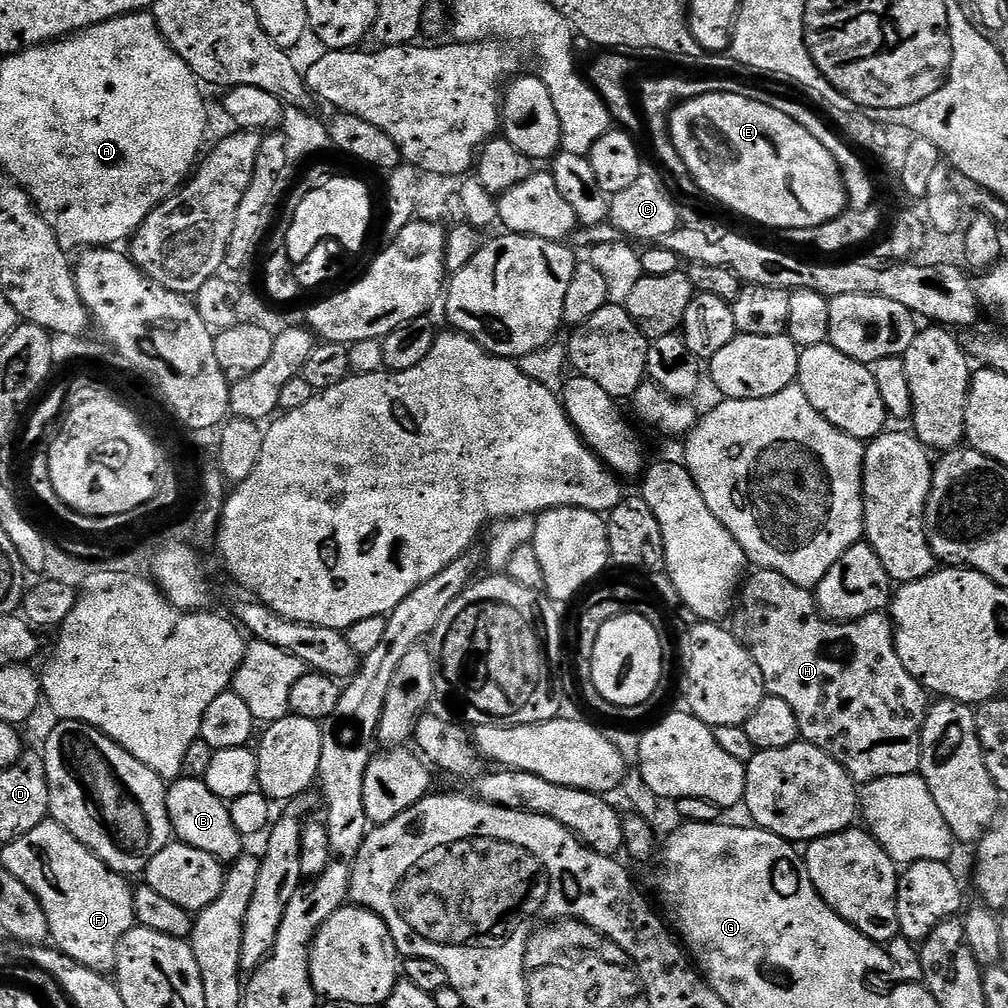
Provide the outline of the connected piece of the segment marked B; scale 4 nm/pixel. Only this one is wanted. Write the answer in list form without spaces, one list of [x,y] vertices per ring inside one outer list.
[[[177,779],[167,785],[168,817],[172,823],[175,839],[198,850],[206,850],[216,860],[233,862],[245,855],[245,837],[231,821],[231,810],[225,801],[216,797],[203,780]]]

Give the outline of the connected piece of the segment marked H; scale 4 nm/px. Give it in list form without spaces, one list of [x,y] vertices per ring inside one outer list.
[[[762,568],[753,573],[753,576],[751,573],[743,581],[739,589],[738,599],[730,613],[730,631],[733,636],[740,639],[740,645],[751,654],[754,662],[758,662],[758,670],[762,670],[767,695],[782,698],[782,702],[788,703],[790,710],[794,710],[801,737],[815,748],[823,750],[827,756],[833,756],[856,782],[867,782],[887,776],[917,775],[920,770],[920,729],[924,726],[924,715],[928,712],[930,696],[926,689],[908,673],[906,666],[902,666],[902,658],[898,658],[898,650],[892,637],[891,619],[884,612],[872,612],[861,620],[833,622],[818,611],[815,595],[809,589],[799,588],[794,582],[790,582],[790,578],[769,568]]]

